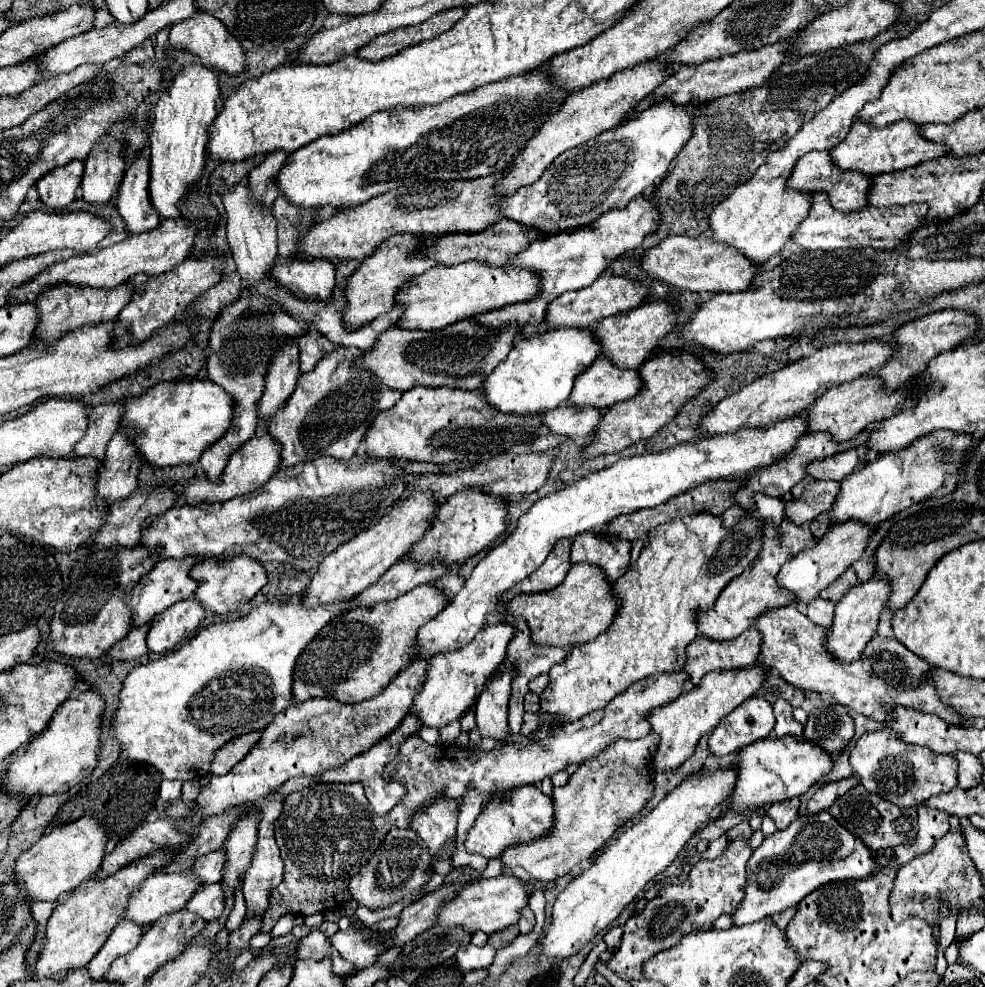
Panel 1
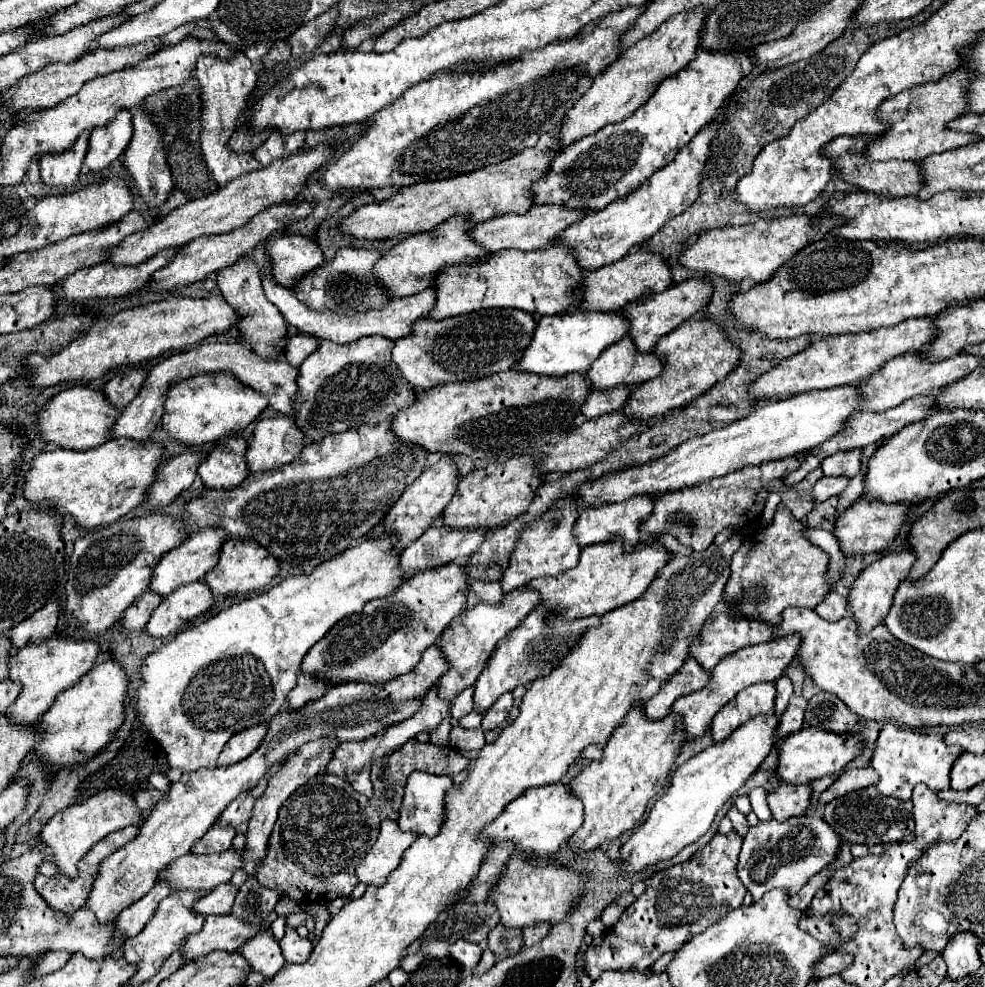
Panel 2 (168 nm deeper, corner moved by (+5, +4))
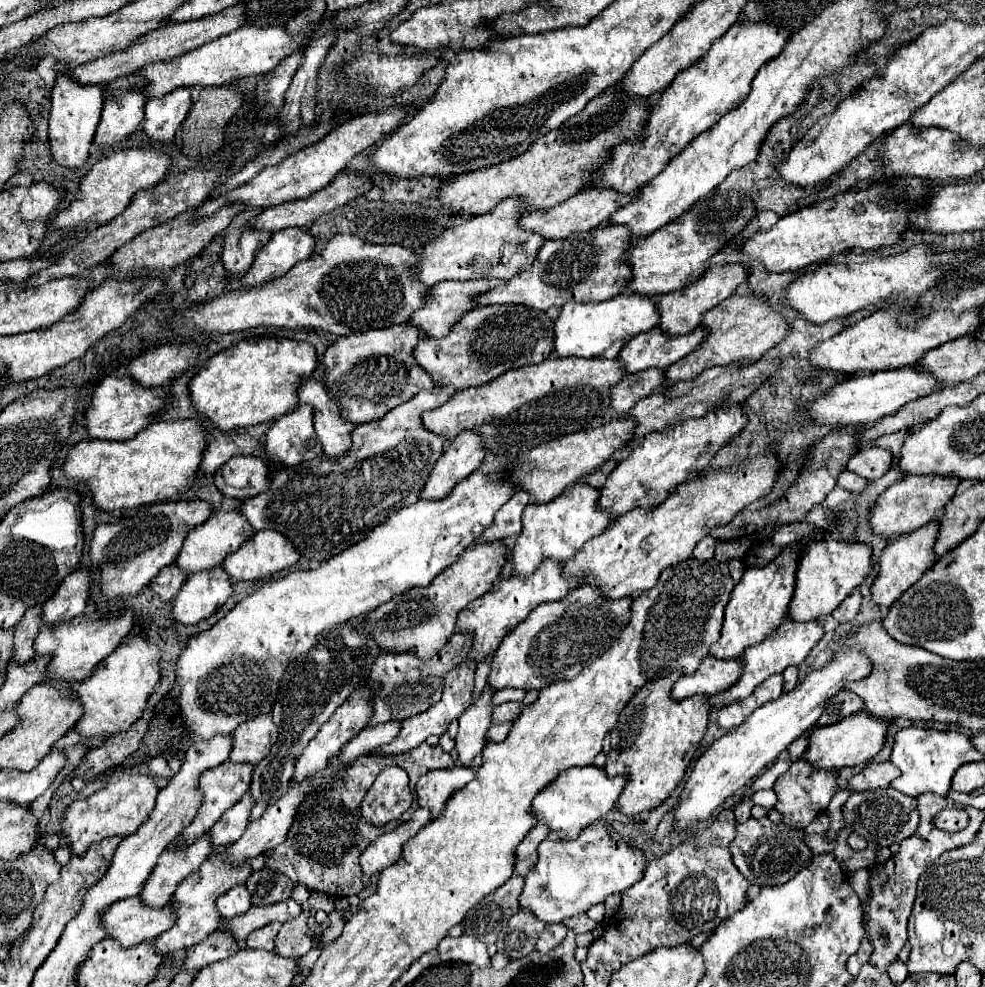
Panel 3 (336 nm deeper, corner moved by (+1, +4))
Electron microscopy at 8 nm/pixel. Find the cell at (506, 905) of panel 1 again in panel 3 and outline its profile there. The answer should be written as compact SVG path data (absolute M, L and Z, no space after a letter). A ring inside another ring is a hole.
M608 820L590 824L574 840L562 840L558 832L550 832L538 846L538 864L526 876L520 906L532 910L542 922L556 924L564 918L588 912L590 906L604 902L614 892L628 890L642 878L644 870L644 852L624 842Z

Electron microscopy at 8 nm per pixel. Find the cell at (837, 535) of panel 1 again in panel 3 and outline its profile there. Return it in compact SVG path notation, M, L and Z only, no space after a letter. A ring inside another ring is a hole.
M906 476L898 484L890 486L872 506L872 530L892 540L920 528L922 524L928 524L944 512L944 506L952 500L960 482L962 480L946 480L946 476Z

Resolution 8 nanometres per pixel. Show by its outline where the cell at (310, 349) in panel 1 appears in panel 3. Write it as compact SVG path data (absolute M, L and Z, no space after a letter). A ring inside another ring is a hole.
M290 338L240 340L214 354L190 380L194 408L208 416L222 432L276 420L298 406L298 380L312 376L318 368L316 350L310 342Z

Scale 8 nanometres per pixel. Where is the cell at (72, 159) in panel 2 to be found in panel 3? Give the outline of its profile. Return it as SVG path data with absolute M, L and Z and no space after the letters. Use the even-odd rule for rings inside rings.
M66 70L58 72L56 84L50 92L50 150L54 156L54 162L64 168L78 168L86 162L90 154L90 144L96 134L96 126L100 122L100 112L104 104L102 86L84 86L78 84L72 76L68 76Z

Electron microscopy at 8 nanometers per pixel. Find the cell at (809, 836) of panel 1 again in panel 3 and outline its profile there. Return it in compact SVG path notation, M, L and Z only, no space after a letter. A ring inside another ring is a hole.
M750 818L744 824L736 824L736 836L730 842L730 854L746 880L758 886L776 886L792 880L804 866L804 860L812 856L812 852L804 846L804 830L790 828L786 824L774 824L770 818Z

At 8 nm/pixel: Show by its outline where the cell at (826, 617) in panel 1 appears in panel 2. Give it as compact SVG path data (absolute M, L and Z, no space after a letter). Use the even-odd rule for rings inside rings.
M834 590L828 592L828 596L814 610L824 620L840 620L840 618L844 618L848 614L848 610L846 610L846 598L838 596Z

